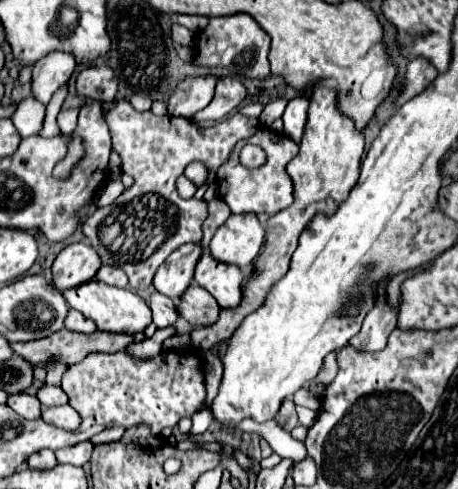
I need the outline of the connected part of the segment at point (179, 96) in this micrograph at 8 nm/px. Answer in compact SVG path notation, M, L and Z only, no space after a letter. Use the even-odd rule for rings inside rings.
M212 75L186 77L172 91L168 101L168 113L174 117L192 117L212 101L216 81L218 79Z

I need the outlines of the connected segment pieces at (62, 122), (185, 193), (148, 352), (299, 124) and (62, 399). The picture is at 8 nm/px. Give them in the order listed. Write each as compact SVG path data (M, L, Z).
M64 109L58 115L58 127L66 135L70 135L76 129L76 119L78 119L78 109Z
M180 175L180 179L178 179L178 193L180 193L182 197L194 197L196 189L198 189L198 187L196 187L186 175Z
M164 328L157 329L154 336L147 338L140 343L133 343L127 348L127 353L133 357L148 358L159 355L162 351L162 343L168 338L164 333Z
M296 97L288 103L282 121L284 121L284 135L290 137L292 141L300 141L304 133L304 123L306 123L306 109L308 109L308 97Z
M44 383L44 385L38 389L36 397L38 397L38 401L40 401L44 407L68 403L68 397L66 397L66 393L62 391L62 387L54 387L54 385L48 385L48 383Z

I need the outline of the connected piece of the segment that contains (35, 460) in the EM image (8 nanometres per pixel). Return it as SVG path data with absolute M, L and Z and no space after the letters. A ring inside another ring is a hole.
M42 449L28 459L28 465L30 465L30 469L52 469L58 465L58 461L54 457L54 451Z

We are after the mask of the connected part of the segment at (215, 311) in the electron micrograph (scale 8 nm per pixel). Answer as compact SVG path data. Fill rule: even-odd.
M190 285L182 293L180 303L176 305L176 311L180 317L184 317L194 327L212 325L220 315L220 307L216 299L200 285Z

